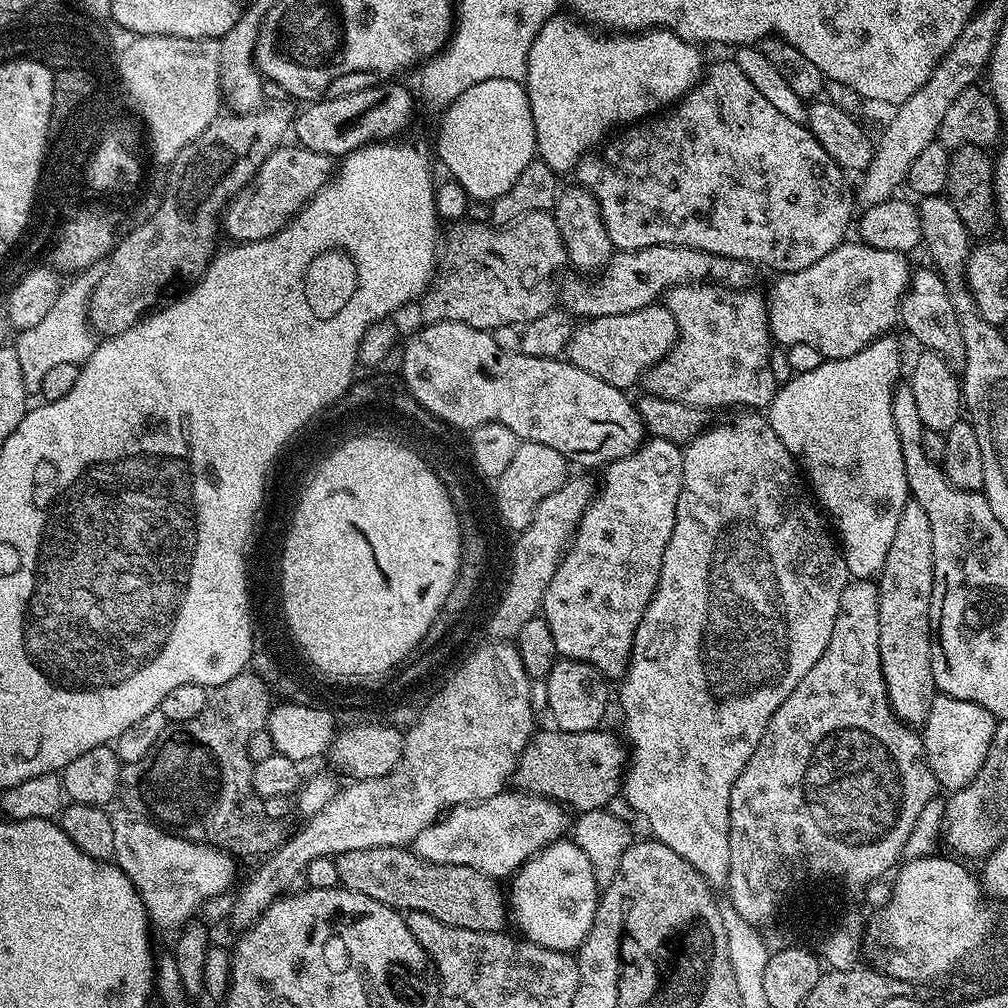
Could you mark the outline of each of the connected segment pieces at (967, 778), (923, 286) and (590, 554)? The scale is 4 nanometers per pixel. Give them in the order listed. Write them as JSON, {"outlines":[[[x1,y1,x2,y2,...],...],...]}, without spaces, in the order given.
{"outlines":[[[939,694,932,699,930,714,922,725,922,739,924,757,928,759,930,770,941,789,965,788,976,777,978,770,982,770,982,766,986,762,986,754,990,750,990,742,996,733,997,723,997,717,992,716,990,710,986,710,974,702,962,702,962,698,950,698]],[[925,266,911,273,908,291,900,299,899,323,902,328,904,324,905,330,921,344,919,347,923,351,938,354,953,372,963,373,966,362,966,342,962,338,962,326,944,279,935,268]],[[648,438,634,454,626,454,626,458,618,458,603,469,604,481,599,481,599,491,584,511,572,543,554,570,554,578,550,578,544,595,542,615,550,626,550,634,554,634,556,651,563,659,586,662,606,678,623,677,638,622,642,622,642,614,646,614,646,606,656,593,666,542,674,534,683,461,681,445]]]}

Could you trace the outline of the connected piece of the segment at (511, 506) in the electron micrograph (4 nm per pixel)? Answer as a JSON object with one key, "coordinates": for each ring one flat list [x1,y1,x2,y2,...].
{"coordinates":[[519,441,513,460,494,482,494,507,503,527,505,524,506,527,513,528,513,533,516,534,523,532,526,526,530,526,534,510,538,510,538,502,542,502,542,498,547,498,549,494,554,494,554,490,558,490,568,481,569,475,569,462,562,454,558,454,558,450,542,446,542,442]]}

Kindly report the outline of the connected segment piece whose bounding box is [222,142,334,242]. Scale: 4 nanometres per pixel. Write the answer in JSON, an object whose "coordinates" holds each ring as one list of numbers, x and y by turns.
{"coordinates":[[288,142,262,162,259,174,222,213,222,228,232,242,265,240,282,230,319,194,334,172,333,157]]}

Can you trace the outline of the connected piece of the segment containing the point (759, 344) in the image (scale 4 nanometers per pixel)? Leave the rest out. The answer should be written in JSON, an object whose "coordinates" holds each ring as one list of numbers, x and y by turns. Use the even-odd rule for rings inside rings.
{"coordinates":[[711,282,679,284,664,293,662,303,674,314,678,339,666,355,642,377,643,391,650,396,670,398,695,408,713,410,744,404,748,410,764,410,776,397,777,383,770,366,774,341,768,331,768,301,763,291,725,288]]}

